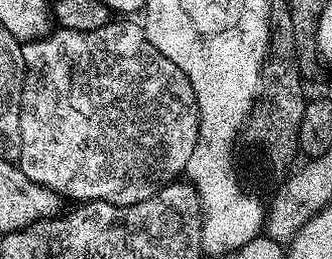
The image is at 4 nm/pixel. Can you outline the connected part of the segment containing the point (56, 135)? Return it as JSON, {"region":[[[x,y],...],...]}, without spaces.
{"region":[[[111,21],[103,29],[94,31],[62,31],[54,30],[43,39],[28,40],[22,46],[23,65],[25,66],[25,84],[21,94],[21,157],[19,166],[21,172],[35,185],[45,187],[56,195],[60,195],[69,201],[103,201],[111,205],[126,207],[135,205],[139,201],[147,201],[155,193],[159,193],[169,183],[176,183],[185,175],[187,161],[191,161],[191,153],[195,153],[195,145],[199,141],[199,125],[201,114],[195,97],[195,89],[191,89],[191,81],[181,71],[177,70],[175,61],[167,61],[155,45],[145,36],[144,26],[140,22]]]}

